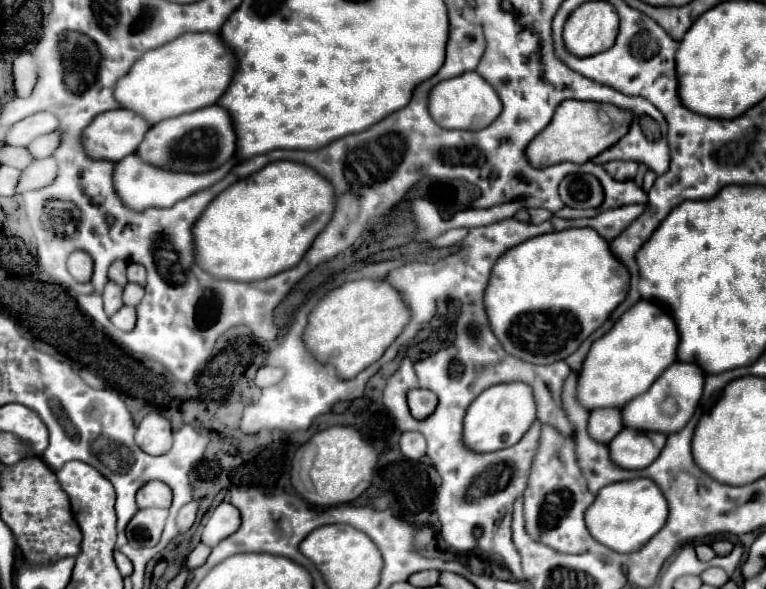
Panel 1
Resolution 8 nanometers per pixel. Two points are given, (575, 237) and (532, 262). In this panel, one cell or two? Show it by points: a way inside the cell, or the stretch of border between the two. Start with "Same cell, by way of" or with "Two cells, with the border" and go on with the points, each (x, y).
Same cell, by way of (549, 258)

